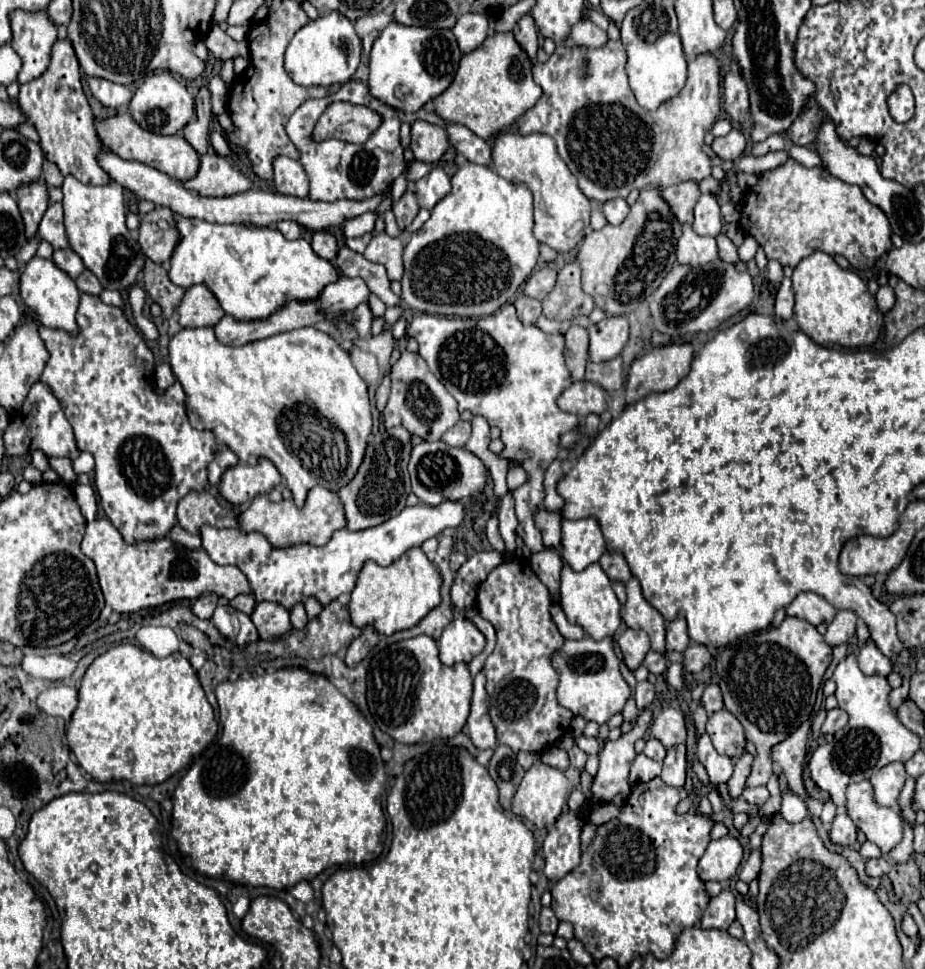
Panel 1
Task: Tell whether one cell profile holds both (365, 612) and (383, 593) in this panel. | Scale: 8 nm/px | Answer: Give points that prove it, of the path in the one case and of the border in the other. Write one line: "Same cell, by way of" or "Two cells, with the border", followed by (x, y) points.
Same cell, by way of (375, 610)

